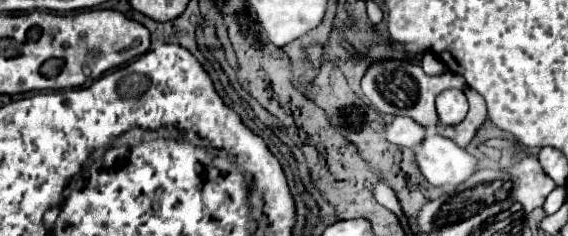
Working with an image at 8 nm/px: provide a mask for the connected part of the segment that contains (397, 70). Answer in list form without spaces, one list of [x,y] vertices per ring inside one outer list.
[[[381,61],[381,63],[375,63],[365,73],[361,87],[363,87],[363,95],[371,101],[371,105],[379,113],[405,115],[427,129],[439,123],[435,113],[435,97],[445,89],[465,89],[467,83],[461,75],[455,75],[451,71],[438,76],[429,76],[423,73],[419,65],[413,65],[407,61]]]

